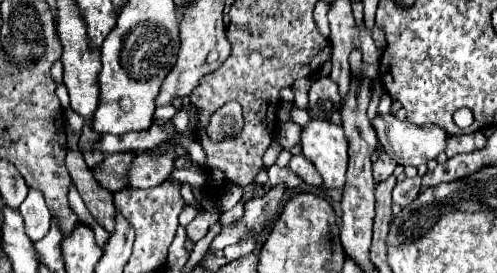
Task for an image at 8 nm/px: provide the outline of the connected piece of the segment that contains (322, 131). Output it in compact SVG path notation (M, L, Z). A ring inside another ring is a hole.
M312 120L302 128L302 154L322 174L326 188L342 188L346 178L348 148L340 126L328 120Z

